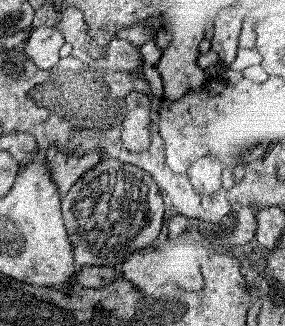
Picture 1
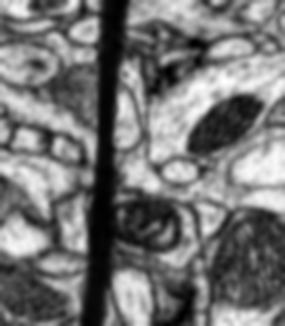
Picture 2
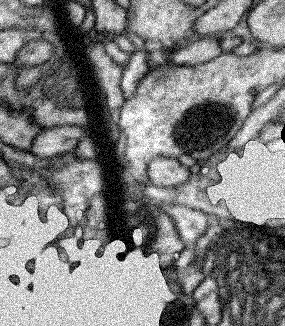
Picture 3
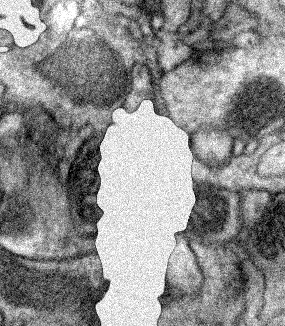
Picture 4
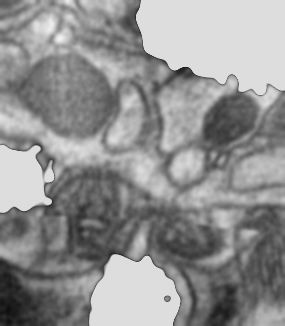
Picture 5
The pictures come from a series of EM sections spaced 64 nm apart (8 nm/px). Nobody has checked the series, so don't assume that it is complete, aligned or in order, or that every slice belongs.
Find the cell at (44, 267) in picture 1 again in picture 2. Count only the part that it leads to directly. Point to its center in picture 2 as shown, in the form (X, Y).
(20, 239)

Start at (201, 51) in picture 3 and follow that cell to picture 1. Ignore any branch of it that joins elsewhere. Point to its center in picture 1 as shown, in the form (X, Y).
(255, 73)

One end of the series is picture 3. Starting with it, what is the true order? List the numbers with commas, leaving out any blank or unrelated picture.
3, 2, 5, 4, 1

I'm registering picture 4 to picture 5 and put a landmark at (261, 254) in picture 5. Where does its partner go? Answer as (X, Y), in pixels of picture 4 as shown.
(259, 232)

